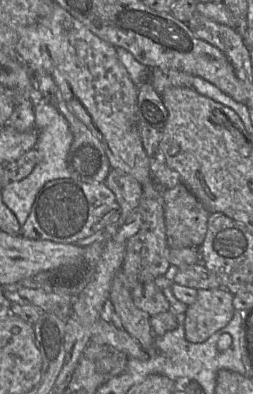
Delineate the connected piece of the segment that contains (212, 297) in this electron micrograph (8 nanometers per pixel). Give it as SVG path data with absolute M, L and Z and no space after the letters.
M224 287L199 289L195 301L184 313L185 338L192 343L206 341L232 319L234 295Z

